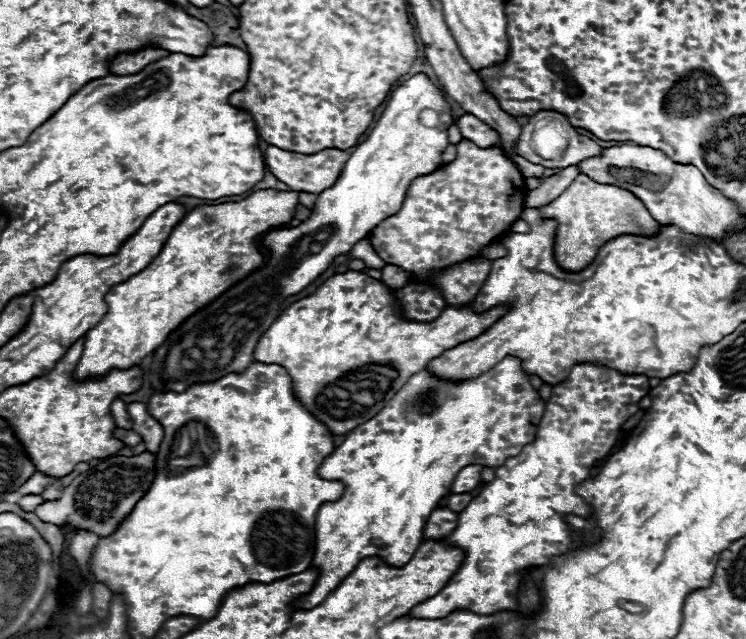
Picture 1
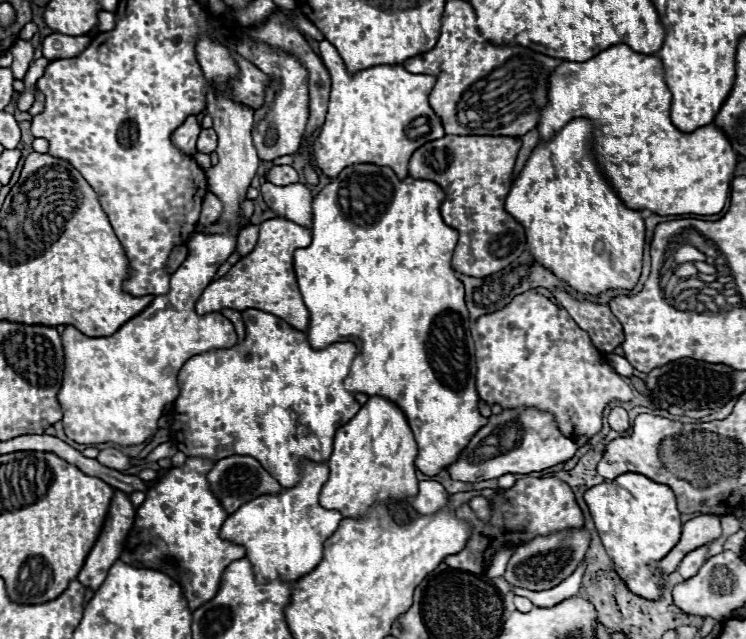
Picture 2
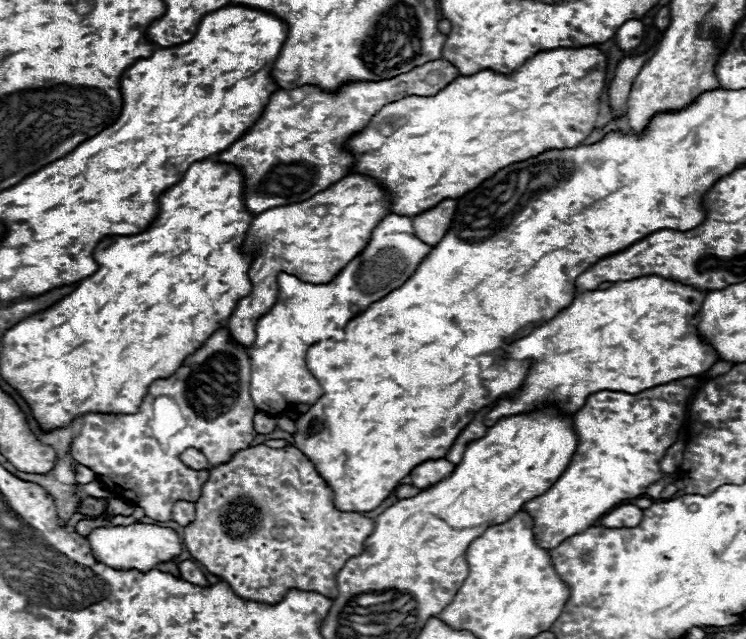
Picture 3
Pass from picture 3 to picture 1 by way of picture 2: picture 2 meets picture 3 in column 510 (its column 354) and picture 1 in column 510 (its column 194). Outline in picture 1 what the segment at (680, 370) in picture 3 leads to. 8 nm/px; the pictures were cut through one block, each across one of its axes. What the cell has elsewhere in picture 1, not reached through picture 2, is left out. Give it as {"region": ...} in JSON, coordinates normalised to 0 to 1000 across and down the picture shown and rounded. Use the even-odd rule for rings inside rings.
{"region":[[[678,557],[660,579],[617,598],[595,598],[571,576],[555,585],[501,654],[477,667],[429,726],[429,745],[461,751],[461,773],[450,786],[432,789],[424,804],[424,876],[418,889],[426,889],[429,901],[418,926],[397,945],[410,955],[426,948],[488,873],[509,870],[525,886],[542,886],[558,867],[568,823],[587,786],[603,770],[611,739],[627,726],[665,732],[678,717],[697,710],[716,689],[729,638],[732,629],[713,607],[708,585],[689,557]]]}

